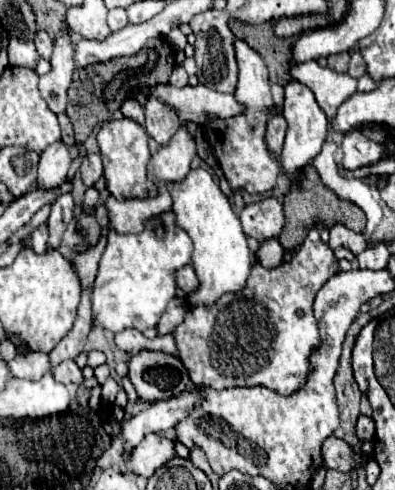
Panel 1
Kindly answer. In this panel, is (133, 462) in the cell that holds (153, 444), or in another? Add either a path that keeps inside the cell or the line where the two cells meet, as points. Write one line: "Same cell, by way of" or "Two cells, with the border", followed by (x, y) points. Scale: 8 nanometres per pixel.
Same cell, by way of (144, 454)

